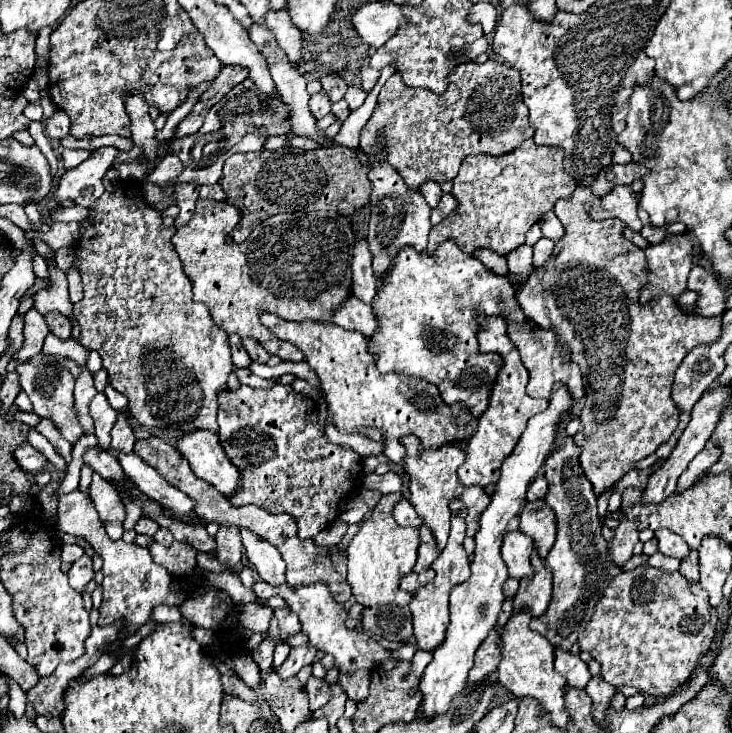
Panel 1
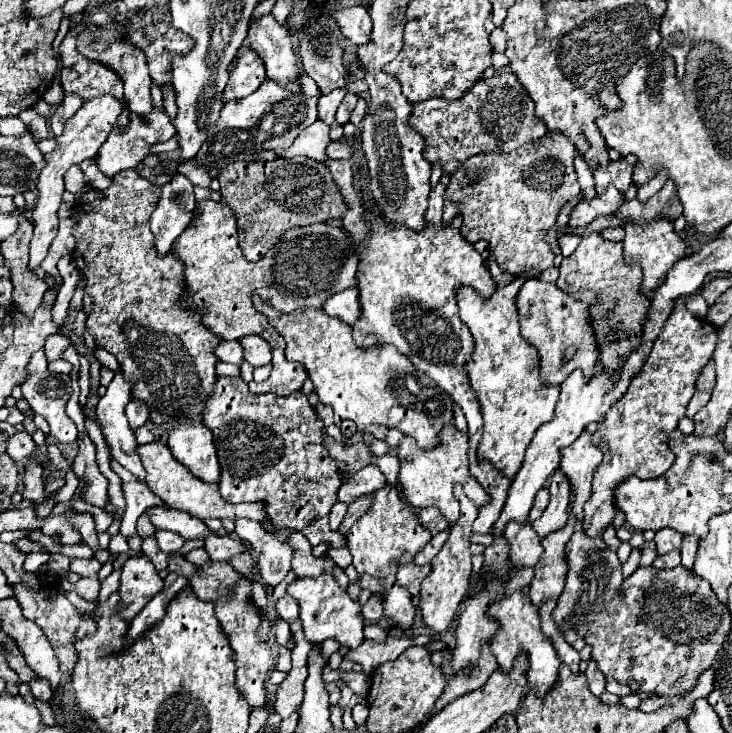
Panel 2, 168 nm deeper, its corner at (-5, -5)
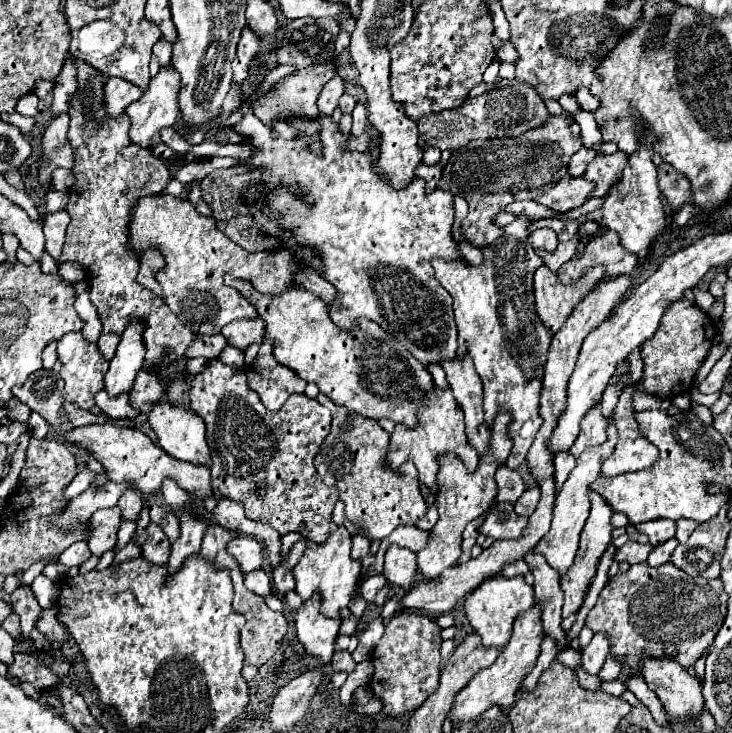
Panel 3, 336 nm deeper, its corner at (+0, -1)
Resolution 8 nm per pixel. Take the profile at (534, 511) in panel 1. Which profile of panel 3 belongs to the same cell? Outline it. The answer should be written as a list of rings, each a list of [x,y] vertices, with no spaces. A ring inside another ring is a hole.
[[[560,451],[554,455],[554,479],[556,479],[556,491],[562,489],[564,481],[568,479],[570,471],[576,467],[576,457],[570,451]]]

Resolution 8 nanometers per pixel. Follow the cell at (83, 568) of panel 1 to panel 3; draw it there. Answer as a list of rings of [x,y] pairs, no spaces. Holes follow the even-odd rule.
[[[76,541],[74,545],[70,545],[62,555],[60,555],[60,563],[64,563],[66,567],[78,567],[84,561],[90,559],[90,549],[86,541]]]

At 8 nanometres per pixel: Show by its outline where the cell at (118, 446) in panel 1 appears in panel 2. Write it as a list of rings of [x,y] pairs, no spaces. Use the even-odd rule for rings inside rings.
[[[131,401],[127,407],[125,407],[125,415],[127,415],[127,421],[129,421],[129,427],[131,431],[137,431],[149,417],[149,409],[147,405],[143,405],[141,401]]]

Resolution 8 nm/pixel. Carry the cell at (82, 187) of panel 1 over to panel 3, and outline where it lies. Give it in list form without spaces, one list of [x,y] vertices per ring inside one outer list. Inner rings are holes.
[[[172,65],[160,67],[158,75],[150,79],[148,91],[142,95],[140,101],[132,103],[126,113],[130,115],[132,127],[130,127],[130,139],[140,147],[150,147],[152,143],[160,141],[160,129],[172,127],[178,117],[178,89],[180,89],[180,75]]]

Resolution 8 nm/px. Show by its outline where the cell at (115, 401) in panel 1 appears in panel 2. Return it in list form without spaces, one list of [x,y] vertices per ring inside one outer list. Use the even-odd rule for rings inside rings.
[[[97,349],[97,359],[99,359],[99,363],[101,365],[105,365],[107,369],[111,369],[113,373],[117,373],[121,367],[119,367],[119,361],[109,353],[109,351],[105,351],[105,349]]]

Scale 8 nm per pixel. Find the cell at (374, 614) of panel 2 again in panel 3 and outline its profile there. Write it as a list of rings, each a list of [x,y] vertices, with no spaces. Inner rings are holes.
[[[372,575],[372,577],[368,577],[364,583],[362,583],[362,597],[368,601],[368,603],[372,603],[374,601],[374,597],[376,597],[376,593],[382,589],[386,585],[386,579],[384,579],[384,575]]]

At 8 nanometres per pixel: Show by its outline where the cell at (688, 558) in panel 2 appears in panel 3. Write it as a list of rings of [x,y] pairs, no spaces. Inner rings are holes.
[[[678,519],[678,521],[676,521],[676,525],[678,525],[676,537],[678,537],[678,541],[682,543],[682,541],[688,541],[690,533],[692,533],[700,523],[698,523],[698,521],[690,521],[690,519]]]

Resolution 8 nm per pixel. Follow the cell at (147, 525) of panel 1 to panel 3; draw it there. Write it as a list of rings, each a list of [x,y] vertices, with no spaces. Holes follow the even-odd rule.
[[[126,491],[122,501],[118,501],[118,507],[122,509],[122,517],[124,519],[130,519],[130,521],[136,521],[142,507],[144,507],[144,501],[142,501],[142,495],[138,491]]]

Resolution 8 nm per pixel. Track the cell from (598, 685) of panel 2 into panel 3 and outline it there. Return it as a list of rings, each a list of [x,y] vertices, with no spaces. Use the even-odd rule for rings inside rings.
[[[594,633],[592,641],[588,647],[582,649],[582,667],[590,673],[590,675],[596,675],[606,659],[610,651],[610,639],[606,633]]]

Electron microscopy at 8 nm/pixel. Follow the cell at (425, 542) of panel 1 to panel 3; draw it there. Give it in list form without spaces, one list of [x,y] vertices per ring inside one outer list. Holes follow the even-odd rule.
[[[398,525],[398,529],[394,529],[394,533],[390,533],[390,537],[381,541],[379,550],[375,555],[375,563],[366,573],[366,578],[382,573],[384,567],[383,556],[391,544],[395,543],[416,553],[416,551],[422,549],[422,545],[426,545],[426,541],[428,541],[426,531],[422,531],[414,525]]]

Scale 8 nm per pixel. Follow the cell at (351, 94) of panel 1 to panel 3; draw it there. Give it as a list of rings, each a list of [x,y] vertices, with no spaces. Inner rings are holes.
[[[362,103],[356,105],[356,109],[352,111],[352,117],[354,117],[354,125],[352,125],[352,135],[362,135],[368,127],[368,111]]]

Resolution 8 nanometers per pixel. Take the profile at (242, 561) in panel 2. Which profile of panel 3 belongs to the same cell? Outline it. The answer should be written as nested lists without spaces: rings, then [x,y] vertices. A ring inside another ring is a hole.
[[[258,571],[258,573],[248,573],[244,575],[244,585],[254,591],[260,597],[268,597],[272,595],[272,587],[270,587],[270,577],[266,571]]]

